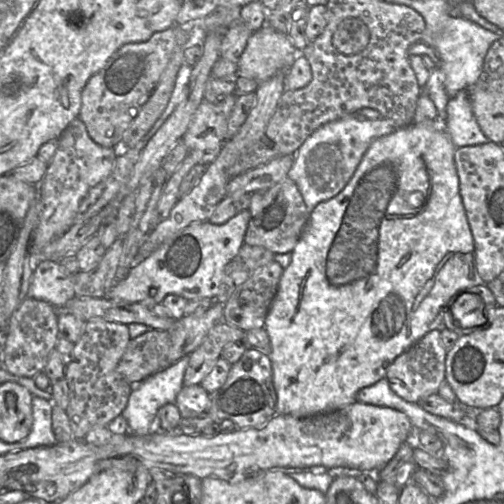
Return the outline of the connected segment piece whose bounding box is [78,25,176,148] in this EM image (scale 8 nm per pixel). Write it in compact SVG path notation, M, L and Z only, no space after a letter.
M176 25L154 33L145 42L125 44L113 53L105 66L88 80L82 91L78 118L85 124L89 136L95 143L108 148L122 143L125 131L159 83L162 73L170 61L175 44Z

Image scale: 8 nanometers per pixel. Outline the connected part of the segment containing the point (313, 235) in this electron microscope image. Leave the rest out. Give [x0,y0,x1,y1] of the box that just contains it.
[264,118,485,418]

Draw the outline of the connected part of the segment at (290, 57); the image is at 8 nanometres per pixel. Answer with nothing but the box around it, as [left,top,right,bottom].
[237,24,298,84]

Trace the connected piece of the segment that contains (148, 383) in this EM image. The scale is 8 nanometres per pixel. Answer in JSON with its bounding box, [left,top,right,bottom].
[121,356,189,435]

